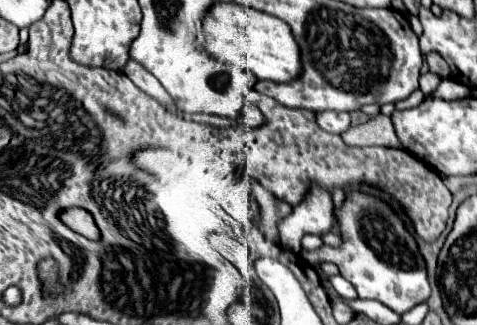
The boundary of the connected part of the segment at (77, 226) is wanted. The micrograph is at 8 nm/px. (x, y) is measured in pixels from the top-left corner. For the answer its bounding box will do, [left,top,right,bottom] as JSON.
[60,208,98,240]

